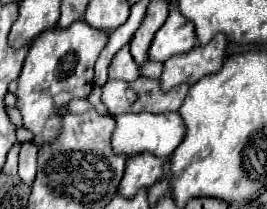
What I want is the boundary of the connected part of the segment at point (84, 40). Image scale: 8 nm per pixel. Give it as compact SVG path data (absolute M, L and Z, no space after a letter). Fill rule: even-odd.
M84 20L74 22L70 28L52 28L42 32L30 46L18 78L16 106L22 112L22 124L34 134L34 144L42 148L54 142L62 130L62 108L74 98L88 98L92 92L94 62L104 50L108 36L94 30Z

